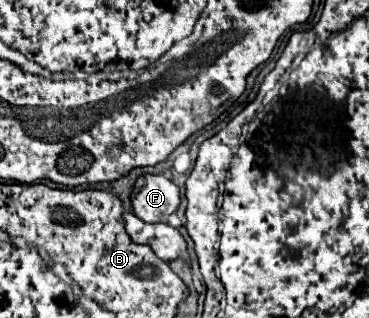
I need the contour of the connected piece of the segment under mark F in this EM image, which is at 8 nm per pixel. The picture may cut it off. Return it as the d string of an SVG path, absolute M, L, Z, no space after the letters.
M144 174L134 182L130 200L132 212L144 222L166 222L180 204L180 190L162 174Z

